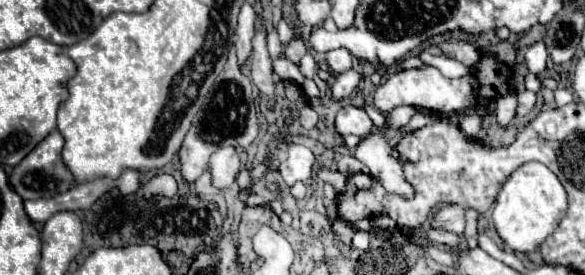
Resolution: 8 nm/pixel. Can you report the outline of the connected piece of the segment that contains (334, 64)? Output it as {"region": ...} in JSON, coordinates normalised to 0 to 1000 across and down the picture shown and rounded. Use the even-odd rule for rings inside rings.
{"region":[[[569,178],[559,193],[559,229],[573,265],[586,265],[600,244],[600,193],[593,178]]]}

